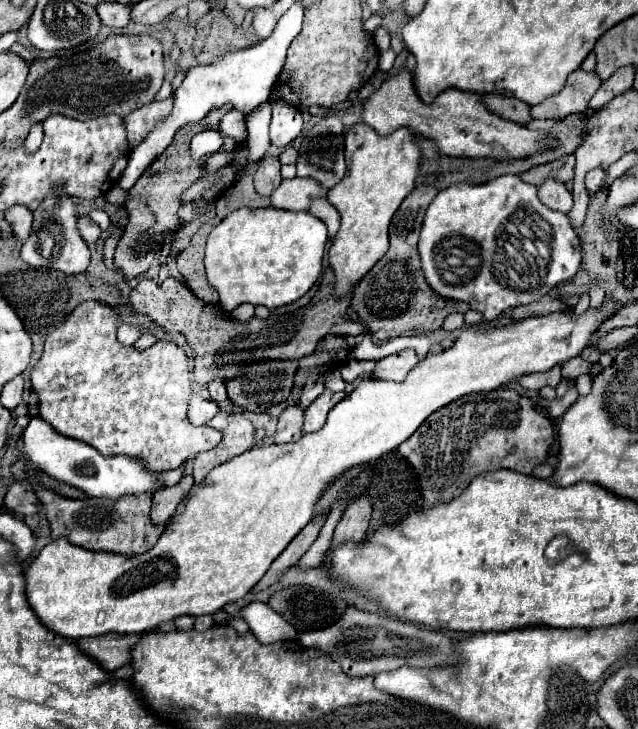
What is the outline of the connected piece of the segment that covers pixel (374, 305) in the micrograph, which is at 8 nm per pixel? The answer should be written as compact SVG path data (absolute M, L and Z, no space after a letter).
M417 186L403 200L389 226L391 246L387 254L365 274L365 278L357 284L353 292L351 308L369 326L371 334L375 334L381 340L393 334L401 334L405 330L435 330L443 326L443 320L449 312L469 310L469 304L463 304L459 300L443 300L441 296L435 296L421 270L421 260L417 254L419 232L425 218L425 210L437 192L439 190L435 186Z

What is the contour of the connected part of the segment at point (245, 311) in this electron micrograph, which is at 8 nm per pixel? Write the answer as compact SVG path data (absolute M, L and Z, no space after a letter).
M245 303L238 306L231 312L233 319L239 320L240 322L247 322L254 316L255 307L251 304Z

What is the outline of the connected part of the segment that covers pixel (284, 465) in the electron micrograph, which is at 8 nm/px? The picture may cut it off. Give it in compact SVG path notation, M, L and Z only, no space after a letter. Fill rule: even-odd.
M607 296L599 308L589 306L581 316L569 308L551 316L535 316L507 326L491 324L485 328L485 324L475 324L461 330L451 348L429 354L423 362L419 362L403 382L375 378L361 380L347 398L331 408L327 422L319 432L303 434L299 442L255 446L213 468L199 486L191 488L187 498L179 504L177 512L169 520L159 544L155 544L145 554L121 556L107 552L87 552L83 548L75 548L69 540L53 540L47 544L23 572L25 596L31 610L47 630L69 640L101 636L109 632L141 634L145 630L155 630L161 622L173 620L181 614L215 614L225 604L235 602L251 592L251 588L269 570L271 562L313 518L319 496L323 496L337 478L355 466L371 464L379 456L395 450L425 422L427 416L431 416L441 406L467 394L491 392L519 376L543 372L579 356L589 346L597 328L613 318L621 308L621 300Z

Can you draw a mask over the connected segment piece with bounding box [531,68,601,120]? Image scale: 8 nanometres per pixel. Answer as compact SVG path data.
M579 68L567 78L567 88L563 88L555 96L545 98L537 106L531 106L531 116L541 120L549 120L549 118L557 120L569 114L585 112L589 100L599 90L599 86L601 86L601 78L595 72L585 72Z

